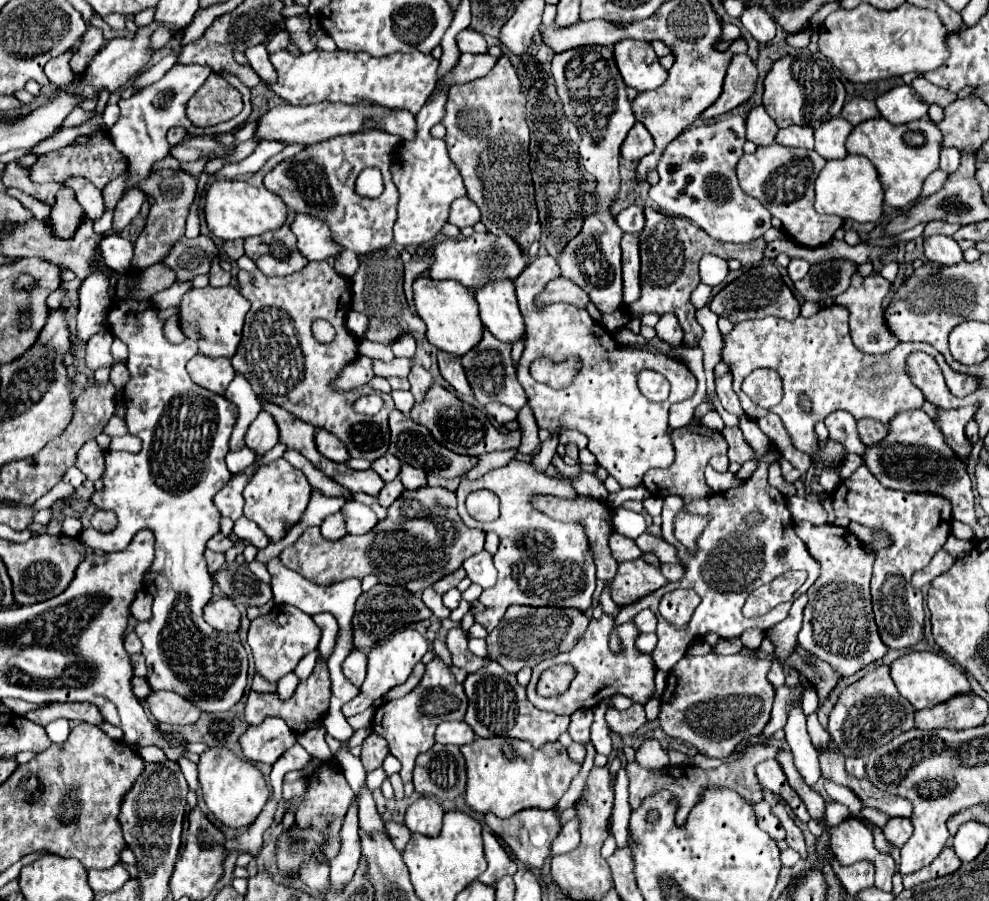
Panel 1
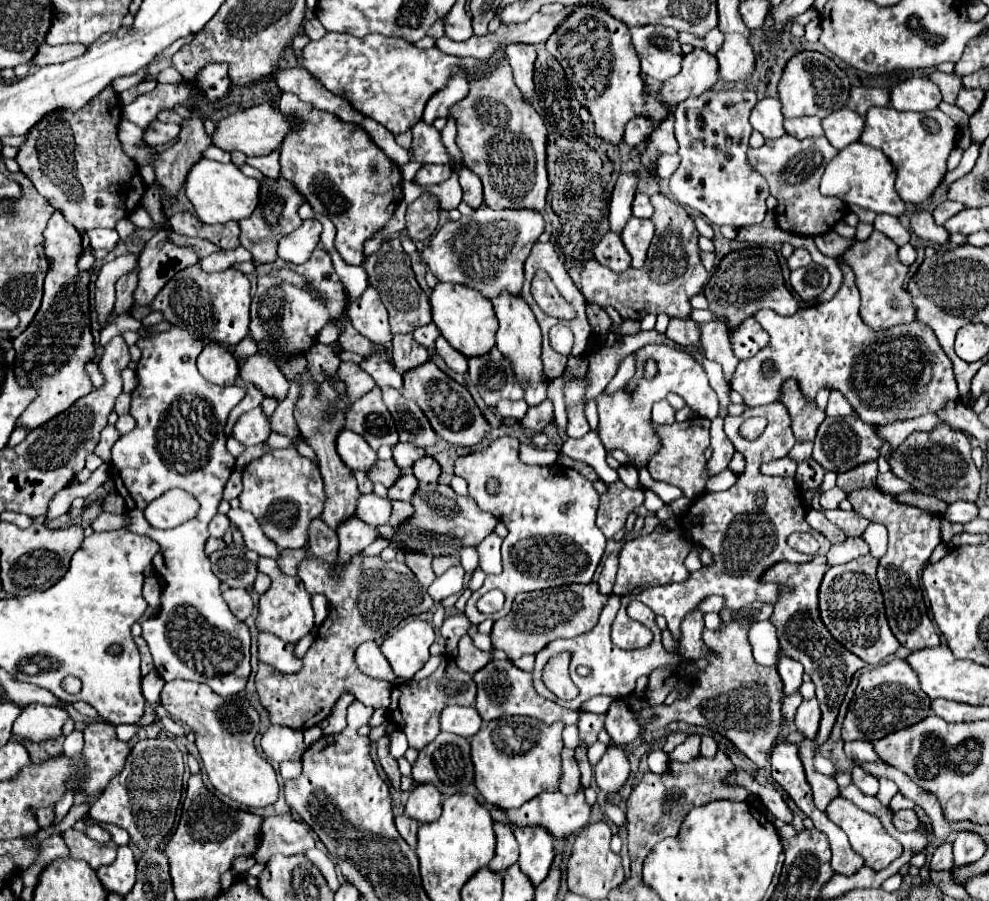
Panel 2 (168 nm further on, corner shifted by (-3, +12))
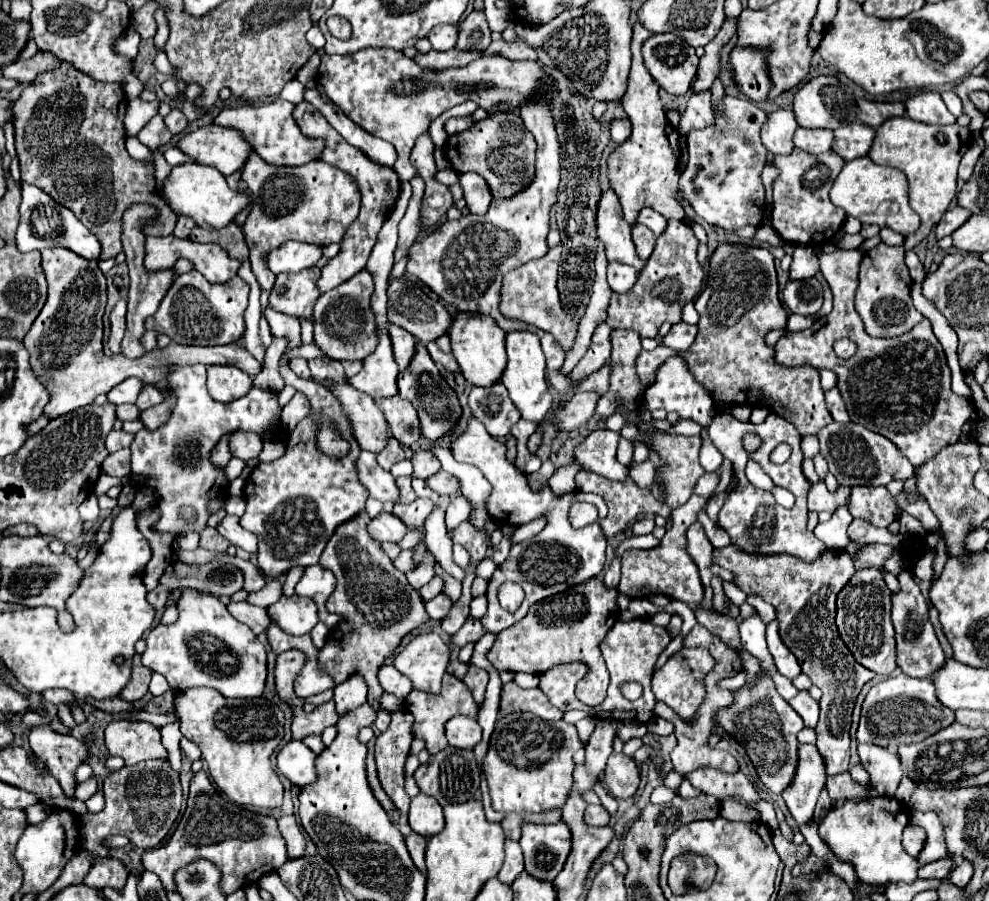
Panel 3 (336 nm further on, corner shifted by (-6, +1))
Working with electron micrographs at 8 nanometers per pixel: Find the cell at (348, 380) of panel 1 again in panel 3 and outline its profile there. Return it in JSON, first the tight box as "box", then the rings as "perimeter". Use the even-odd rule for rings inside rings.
{"box":[226,497,246,517],"perimeter":[[[228,497],[228,501],[226,501],[226,513],[242,517],[244,515],[244,509],[246,509],[244,497]]]}

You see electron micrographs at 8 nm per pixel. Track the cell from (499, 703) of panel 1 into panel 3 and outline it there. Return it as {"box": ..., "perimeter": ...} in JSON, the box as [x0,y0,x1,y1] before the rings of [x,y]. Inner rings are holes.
{"box":[500,681,562,719],"perimeter":[[[514,681],[506,683],[502,689],[502,703],[500,703],[500,717],[514,713],[514,711],[530,711],[542,719],[562,719],[562,711],[550,705],[546,695],[540,689],[522,689]]]}

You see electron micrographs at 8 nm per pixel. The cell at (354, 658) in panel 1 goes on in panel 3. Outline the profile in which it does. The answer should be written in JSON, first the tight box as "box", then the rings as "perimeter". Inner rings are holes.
{"box":[378,665,412,701],"perimeter":[[[382,665],[378,671],[378,679],[384,691],[396,695],[400,701],[406,699],[406,695],[412,691],[412,683],[406,675],[398,673],[392,665]]]}

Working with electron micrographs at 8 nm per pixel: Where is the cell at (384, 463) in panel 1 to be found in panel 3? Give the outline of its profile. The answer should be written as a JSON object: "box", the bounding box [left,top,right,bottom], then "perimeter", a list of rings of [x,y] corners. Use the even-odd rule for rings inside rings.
{"box":[412,451,440,479],"perimeter":[[[430,451],[414,453],[412,465],[414,465],[414,477],[420,477],[420,479],[428,479],[430,475],[440,471],[440,461]]]}

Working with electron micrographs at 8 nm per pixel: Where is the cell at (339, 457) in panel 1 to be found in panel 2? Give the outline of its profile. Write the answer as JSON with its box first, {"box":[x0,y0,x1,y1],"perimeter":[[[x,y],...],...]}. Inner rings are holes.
{"box":[335,430,377,470],"perimeter":[[[351,430],[339,432],[339,436],[335,440],[335,446],[337,446],[337,452],[339,452],[341,460],[351,470],[367,470],[377,460],[375,450],[369,448],[369,444],[363,440],[363,436],[359,436]]]}

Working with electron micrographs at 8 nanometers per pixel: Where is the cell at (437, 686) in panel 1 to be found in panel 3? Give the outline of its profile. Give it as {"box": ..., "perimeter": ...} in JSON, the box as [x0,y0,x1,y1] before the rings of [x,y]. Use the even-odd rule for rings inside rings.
{"box":[404,675,478,755],"perimeter":[[[444,675],[444,681],[442,681],[442,693],[440,695],[432,695],[432,693],[422,693],[422,691],[412,691],[406,701],[404,701],[404,707],[414,715],[414,725],[412,725],[412,731],[414,731],[414,737],[418,739],[424,739],[426,741],[426,749],[434,755],[438,751],[442,751],[446,747],[446,739],[444,739],[444,725],[448,719],[456,715],[476,716],[478,714],[478,705],[474,703],[472,699],[472,693],[470,689],[456,677],[452,675]]]}

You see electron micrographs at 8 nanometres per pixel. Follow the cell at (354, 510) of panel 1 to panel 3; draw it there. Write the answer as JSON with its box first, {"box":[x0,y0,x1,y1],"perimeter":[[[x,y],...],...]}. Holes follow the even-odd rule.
{"box":[368,513,408,543],"perimeter":[[[380,513],[376,519],[370,521],[368,525],[368,533],[372,539],[376,541],[390,541],[390,543],[398,543],[406,533],[408,527],[392,513]]]}

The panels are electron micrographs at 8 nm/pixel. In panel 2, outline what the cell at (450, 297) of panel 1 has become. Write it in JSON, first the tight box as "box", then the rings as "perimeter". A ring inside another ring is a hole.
{"box":[431,282,497,358],"perimeter":[[[437,282],[431,296],[431,310],[433,322],[439,328],[441,336],[449,340],[449,344],[463,352],[467,358],[487,354],[495,346],[495,332],[497,332],[497,318],[493,312],[491,302],[471,288],[463,288],[463,284],[443,284]]]}

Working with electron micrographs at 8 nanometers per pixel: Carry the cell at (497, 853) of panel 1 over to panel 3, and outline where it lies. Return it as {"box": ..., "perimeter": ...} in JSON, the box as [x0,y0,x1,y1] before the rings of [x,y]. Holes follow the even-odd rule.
{"box":[498,841,524,885],"perimeter":[[[506,841],[506,859],[504,865],[498,873],[498,879],[506,885],[510,885],[520,873],[524,871],[524,859],[522,859],[522,849],[518,841]]]}

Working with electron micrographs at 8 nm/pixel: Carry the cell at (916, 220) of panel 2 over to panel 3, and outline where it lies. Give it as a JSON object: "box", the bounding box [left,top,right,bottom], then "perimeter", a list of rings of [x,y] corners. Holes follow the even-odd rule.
{"box":[830,157,920,235],"perimeter":[[[858,157],[844,165],[840,175],[834,181],[830,199],[836,207],[844,209],[846,215],[856,217],[862,223],[874,223],[878,227],[890,227],[902,235],[914,233],[920,227],[920,217],[908,205],[908,183],[902,171],[876,165],[870,157]]]}

